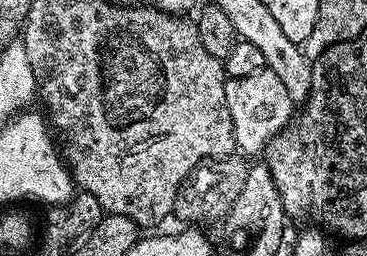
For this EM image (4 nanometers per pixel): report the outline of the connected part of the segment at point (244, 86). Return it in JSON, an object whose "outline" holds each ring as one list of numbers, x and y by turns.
{"outline":[[268,69,259,73,251,73,251,77,226,79,227,109,231,113,233,141,236,150,245,157,260,156,266,144,270,142,284,127,289,126,295,115,295,107,291,102,287,89,279,77]]}

